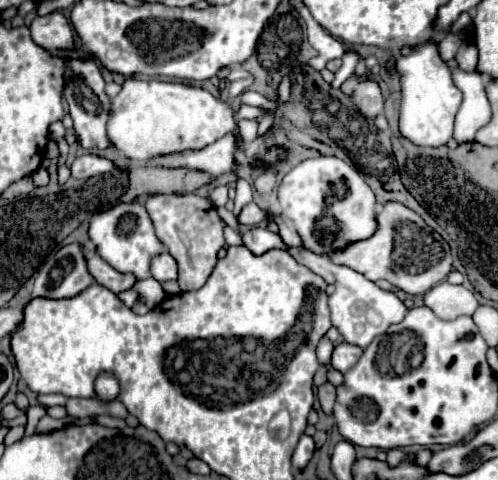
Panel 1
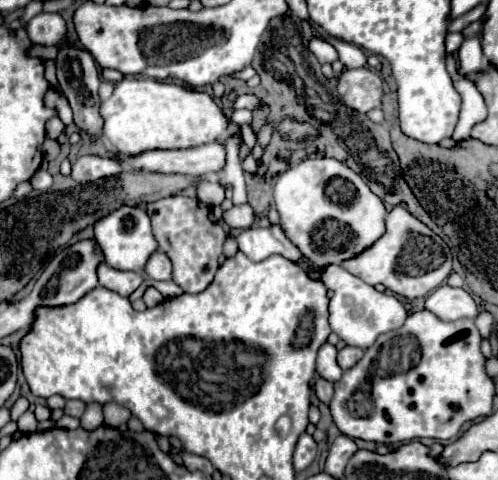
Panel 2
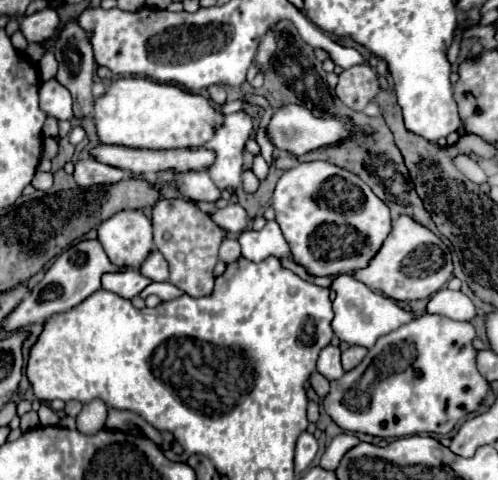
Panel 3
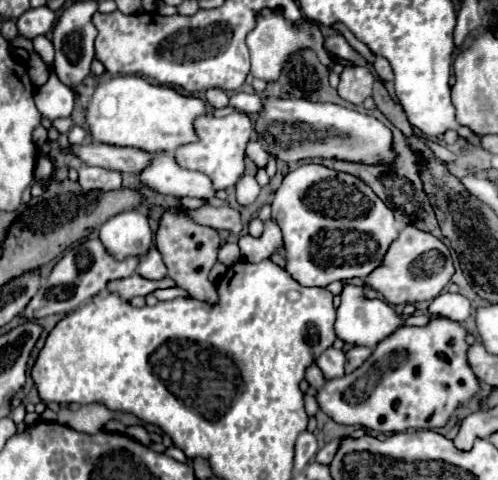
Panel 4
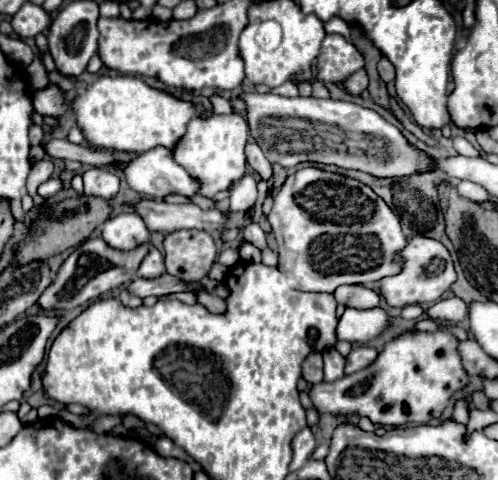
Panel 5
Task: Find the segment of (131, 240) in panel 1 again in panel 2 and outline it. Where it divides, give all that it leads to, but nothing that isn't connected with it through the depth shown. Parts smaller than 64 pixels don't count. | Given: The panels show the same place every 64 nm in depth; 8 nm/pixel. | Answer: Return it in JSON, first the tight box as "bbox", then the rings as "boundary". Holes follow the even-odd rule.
{"bbox":[94,206,158,272],"boundary":[[[124,206],[124,208],[118,208],[116,212],[110,212],[106,218],[94,224],[94,236],[106,256],[106,264],[116,270],[132,270],[132,272],[144,270],[148,256],[158,248],[158,242],[152,236],[150,218],[146,210],[140,206],[134,206],[134,208]]]}

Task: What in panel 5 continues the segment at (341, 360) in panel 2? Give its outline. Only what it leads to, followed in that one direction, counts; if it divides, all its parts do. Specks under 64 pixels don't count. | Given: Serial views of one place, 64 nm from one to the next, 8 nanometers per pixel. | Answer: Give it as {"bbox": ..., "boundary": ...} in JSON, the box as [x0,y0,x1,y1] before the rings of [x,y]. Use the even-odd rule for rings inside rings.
{"bbox":[346,346,378,372],"boundary":[[[356,346],[350,356],[346,358],[346,372],[358,372],[364,370],[368,364],[372,364],[372,360],[376,360],[378,350],[370,348],[370,346]]]}

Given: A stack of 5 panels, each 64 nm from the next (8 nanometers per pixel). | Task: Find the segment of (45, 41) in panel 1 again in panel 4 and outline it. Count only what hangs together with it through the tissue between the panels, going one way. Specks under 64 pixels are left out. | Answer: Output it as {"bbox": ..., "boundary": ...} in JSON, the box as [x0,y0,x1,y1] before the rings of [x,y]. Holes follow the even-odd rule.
{"bbox":[16,6,56,40],"boundary":[[[42,6],[42,8],[28,8],[28,12],[24,12],[18,20],[16,20],[16,28],[18,34],[22,34],[28,40],[34,40],[40,34],[48,34],[52,30],[56,22],[56,14]]]}

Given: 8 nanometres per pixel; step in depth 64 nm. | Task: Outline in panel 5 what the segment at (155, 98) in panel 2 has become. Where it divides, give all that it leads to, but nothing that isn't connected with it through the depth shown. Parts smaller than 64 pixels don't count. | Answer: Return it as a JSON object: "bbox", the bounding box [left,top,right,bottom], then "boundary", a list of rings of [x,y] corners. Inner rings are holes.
{"bbox":[70,76,196,154],"boundary":[[[98,76],[84,94],[70,100],[76,124],[84,134],[90,148],[140,154],[156,146],[174,148],[186,134],[186,124],[196,116],[192,102],[176,100],[174,96],[146,86],[140,78],[132,76]]]}

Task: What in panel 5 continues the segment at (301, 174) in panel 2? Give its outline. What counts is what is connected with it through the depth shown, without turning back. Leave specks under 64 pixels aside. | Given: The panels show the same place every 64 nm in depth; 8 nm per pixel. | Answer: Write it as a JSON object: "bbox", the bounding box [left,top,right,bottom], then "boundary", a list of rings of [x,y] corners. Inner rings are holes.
{"bbox":[268,166,408,294],"boundary":[[[306,166],[290,174],[280,192],[274,196],[268,222],[278,242],[278,270],[294,284],[296,290],[302,292],[334,294],[342,284],[376,284],[384,276],[396,276],[396,272],[404,266],[400,252],[408,240],[402,232],[400,218],[388,208],[388,204],[384,204],[384,200],[380,200],[380,196],[372,192],[372,188],[340,174],[324,172],[314,166]]]}

